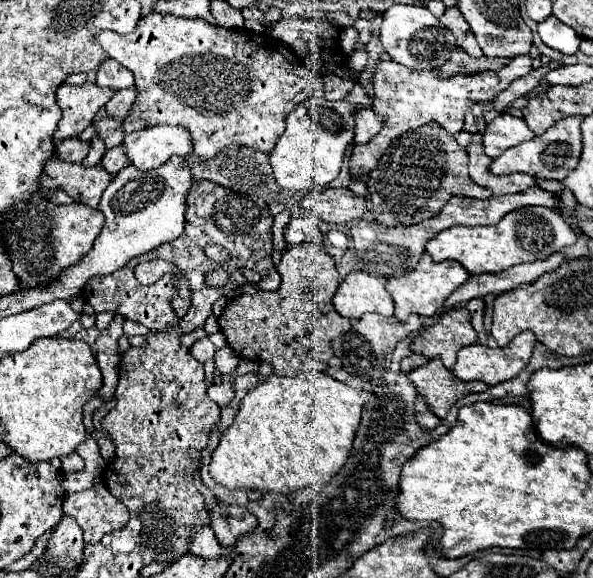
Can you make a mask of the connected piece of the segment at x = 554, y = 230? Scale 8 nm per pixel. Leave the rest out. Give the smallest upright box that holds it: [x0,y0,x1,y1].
[426,207,576,275]

